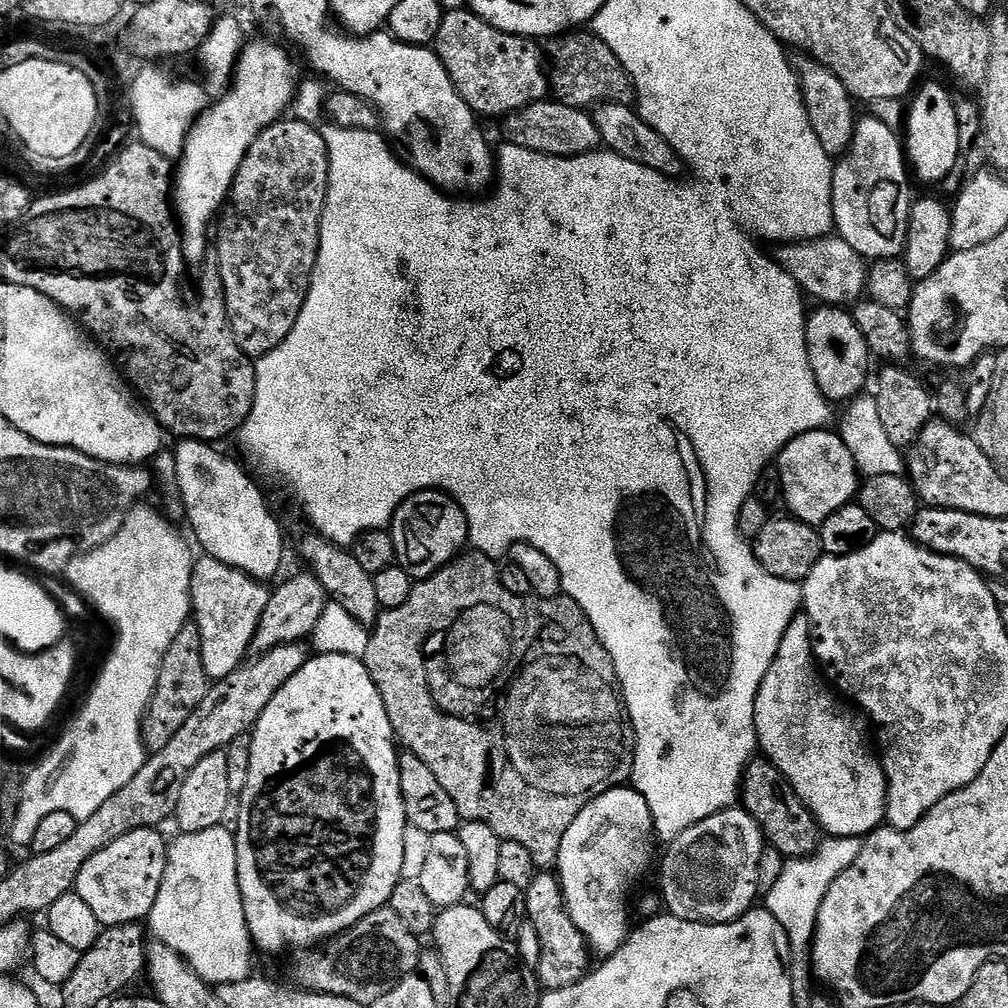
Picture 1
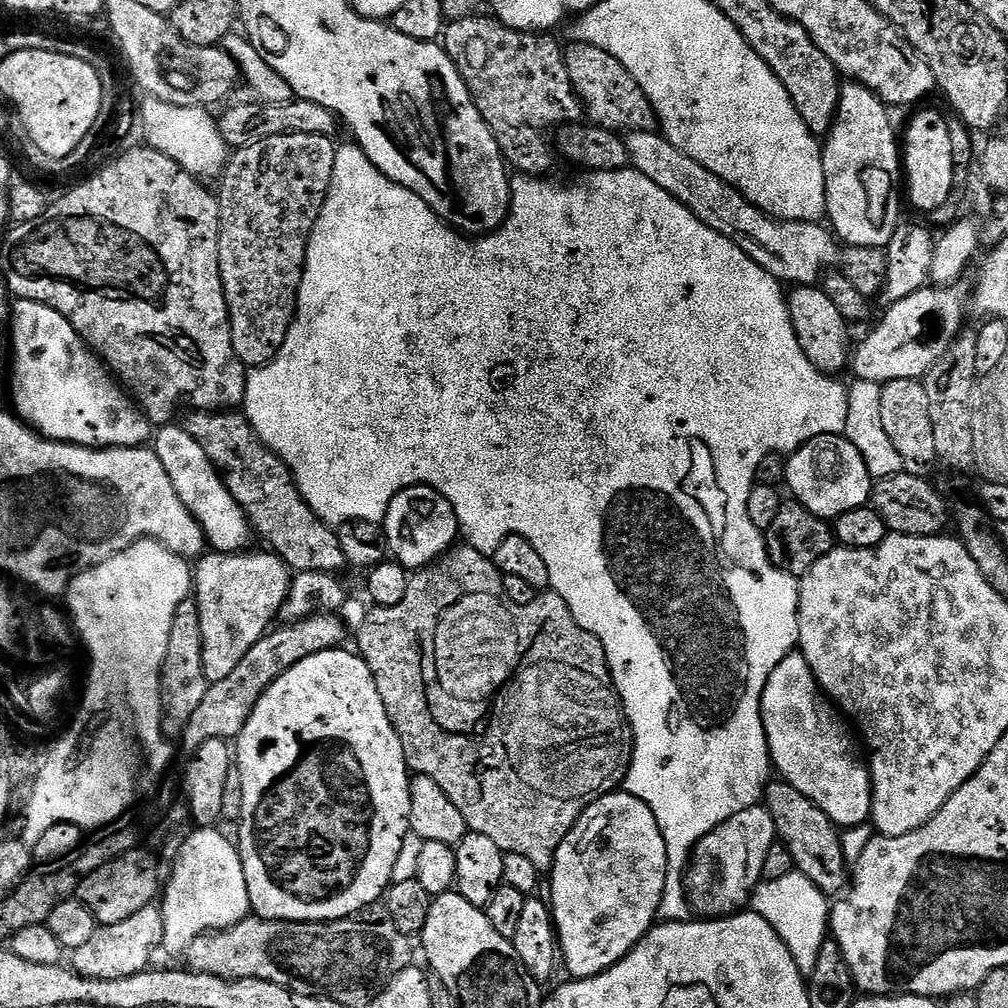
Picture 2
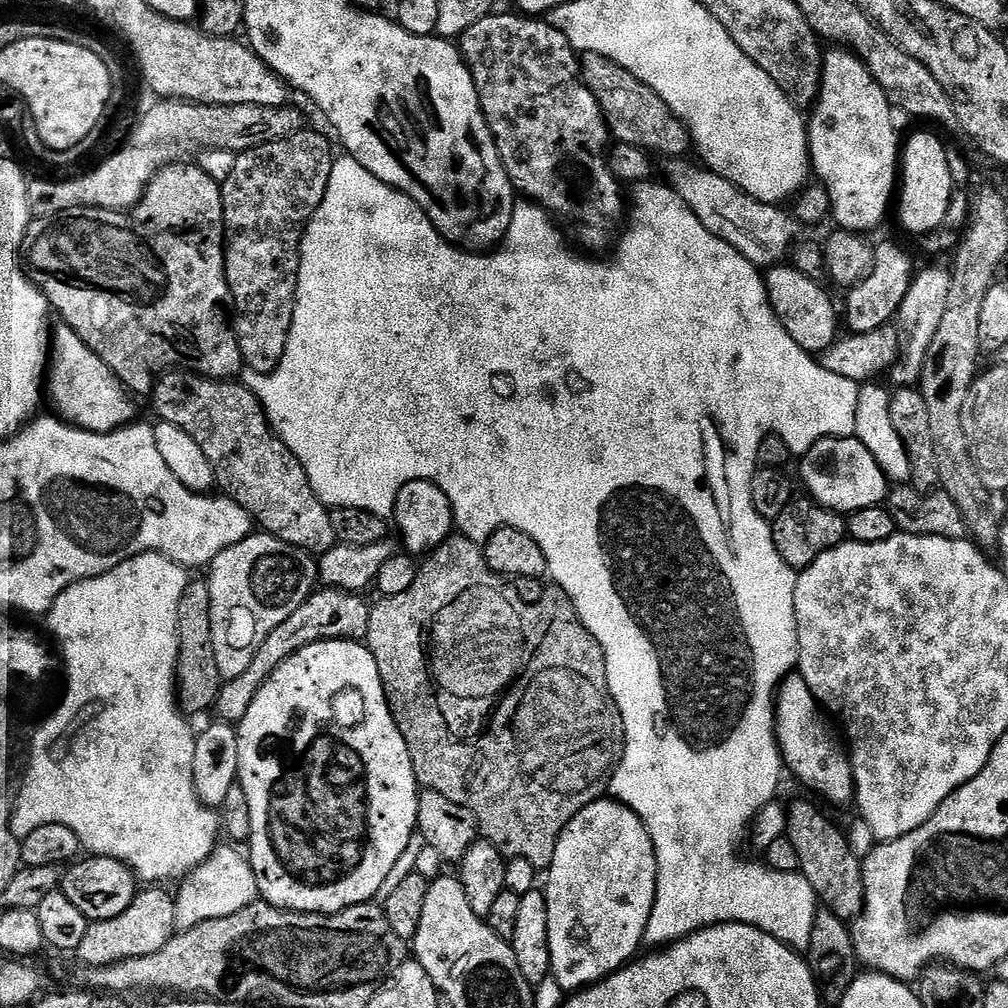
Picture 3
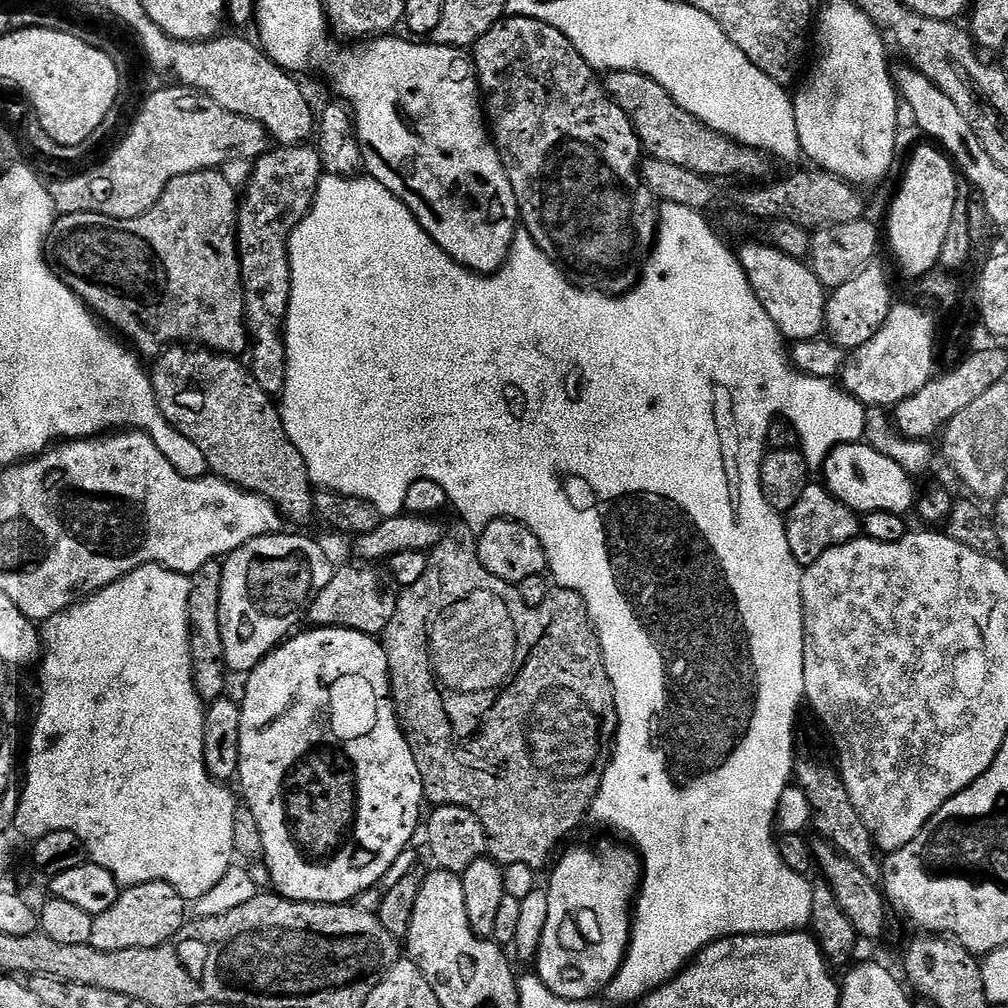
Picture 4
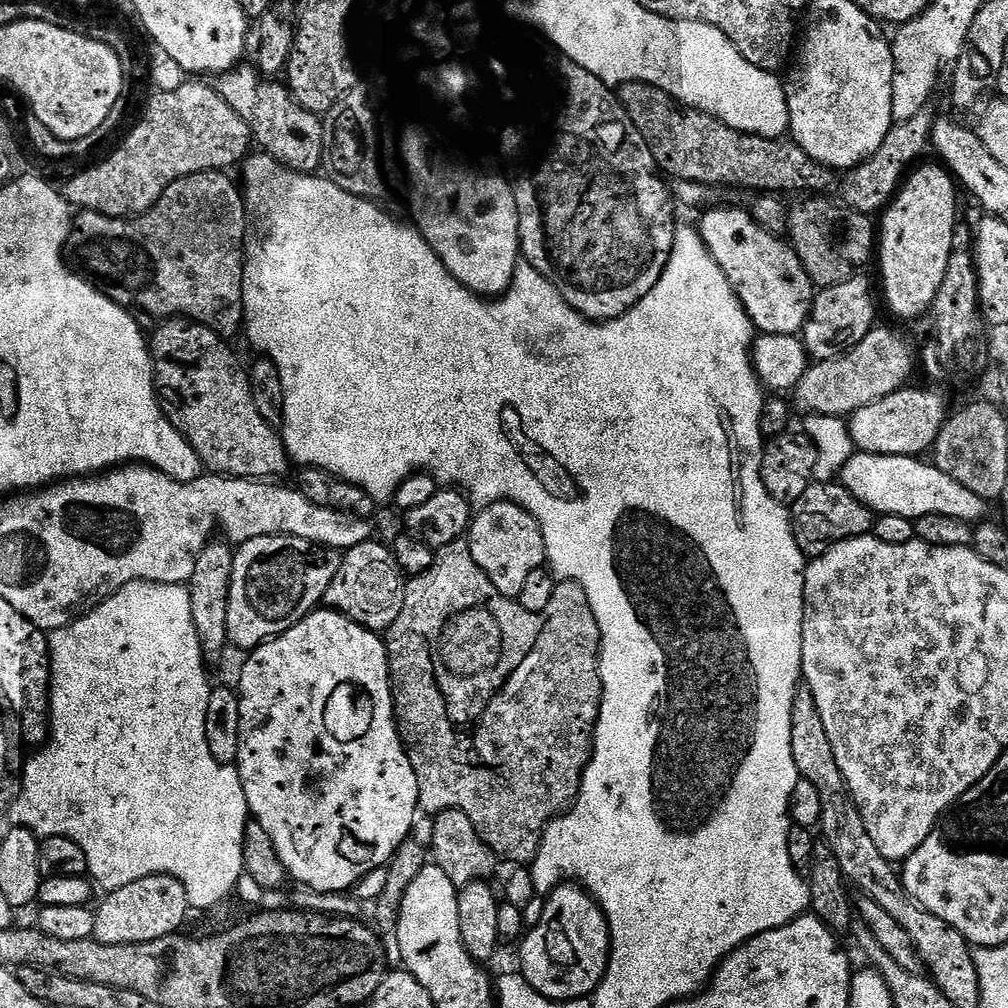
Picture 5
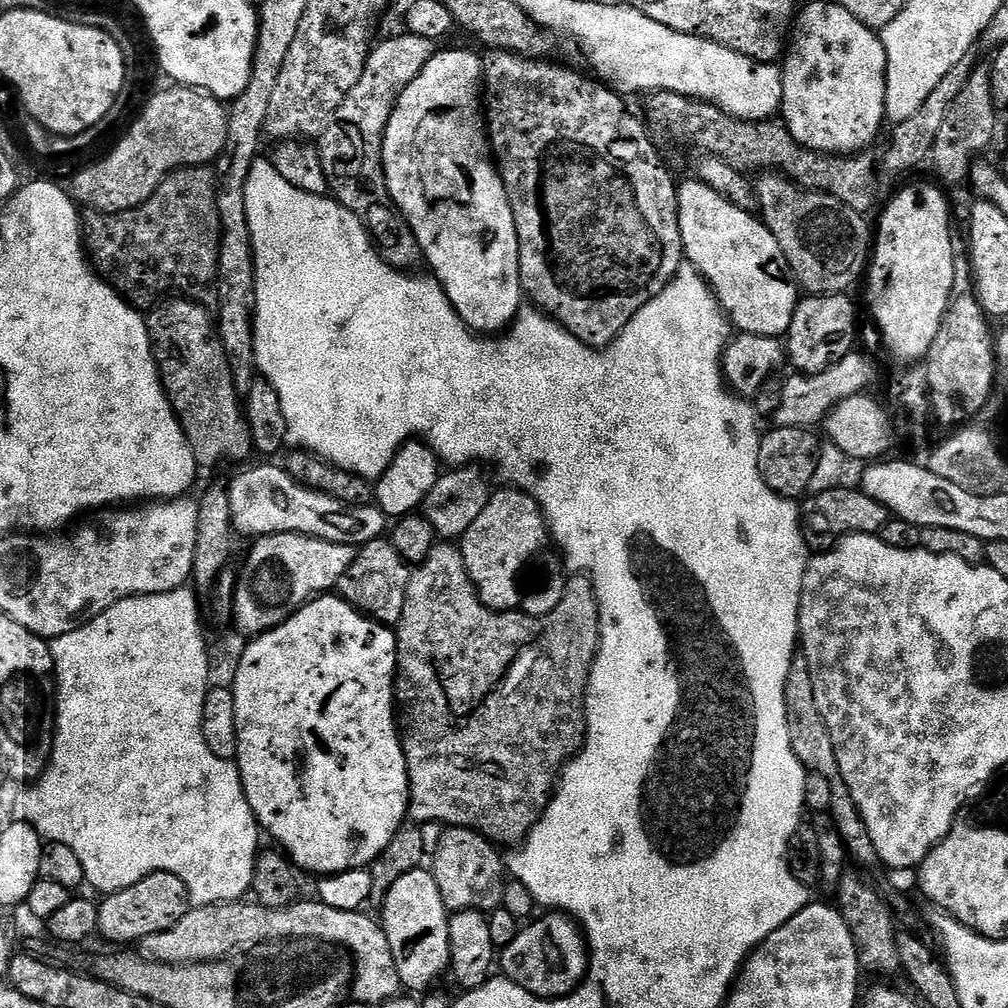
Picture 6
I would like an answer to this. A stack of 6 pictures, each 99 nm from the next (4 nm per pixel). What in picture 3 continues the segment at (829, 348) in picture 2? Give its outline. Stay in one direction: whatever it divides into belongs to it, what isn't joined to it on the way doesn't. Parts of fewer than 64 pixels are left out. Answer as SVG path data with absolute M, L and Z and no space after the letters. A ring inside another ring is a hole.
M777 266L767 269L768 301L776 317L782 322L786 334L811 354L823 354L836 343L842 320L836 317L836 304L828 297L825 285L802 274L794 266Z

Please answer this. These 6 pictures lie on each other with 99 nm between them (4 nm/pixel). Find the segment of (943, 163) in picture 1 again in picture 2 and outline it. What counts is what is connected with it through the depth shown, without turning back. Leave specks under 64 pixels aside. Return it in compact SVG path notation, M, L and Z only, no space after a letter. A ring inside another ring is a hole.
M920 112L902 132L902 172L906 177L906 196L920 212L932 212L948 200L952 183L958 179L954 166L954 146L950 142L949 117L940 112Z

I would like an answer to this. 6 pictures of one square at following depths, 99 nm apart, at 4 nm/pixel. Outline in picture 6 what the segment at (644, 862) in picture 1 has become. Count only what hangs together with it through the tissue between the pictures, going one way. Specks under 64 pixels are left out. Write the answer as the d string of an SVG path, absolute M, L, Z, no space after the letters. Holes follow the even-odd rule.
M548 914L545 920L535 920L521 927L514 942L499 953L499 971L501 968L507 979L543 999L568 996L582 983L588 972L588 942L580 931L580 925L570 916Z

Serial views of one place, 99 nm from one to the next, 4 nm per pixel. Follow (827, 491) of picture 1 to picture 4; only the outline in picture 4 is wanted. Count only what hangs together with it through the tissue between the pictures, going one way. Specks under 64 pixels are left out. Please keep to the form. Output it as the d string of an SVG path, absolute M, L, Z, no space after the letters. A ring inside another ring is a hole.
M867 442L843 444L828 455L822 469L822 483L846 506L858 514L865 512L899 512L907 513L916 504L916 490L913 477L886 454L879 453Z

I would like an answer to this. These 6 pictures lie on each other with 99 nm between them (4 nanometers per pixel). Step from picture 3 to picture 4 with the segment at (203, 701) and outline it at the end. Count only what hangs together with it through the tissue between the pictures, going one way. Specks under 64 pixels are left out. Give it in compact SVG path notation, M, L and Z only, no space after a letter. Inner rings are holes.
M220 560L206 562L197 572L192 573L190 602L188 603L188 627L190 629L190 654L192 655L192 677L201 701L221 699L228 688L230 673L222 650L220 629L220 599L222 598L222 574L224 566Z

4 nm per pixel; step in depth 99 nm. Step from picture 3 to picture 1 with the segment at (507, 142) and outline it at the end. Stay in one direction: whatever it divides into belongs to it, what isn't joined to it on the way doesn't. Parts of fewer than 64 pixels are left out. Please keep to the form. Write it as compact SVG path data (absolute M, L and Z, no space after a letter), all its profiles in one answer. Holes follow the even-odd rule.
M464 7L445 11L442 26L438 26L434 51L442 66L446 66L446 74L450 74L458 94L462 94L466 106L470 106L470 110L476 113L477 117L507 118L510 113L522 110L535 100L543 100L549 95L550 76L546 71L546 52L541 45L539 48L536 44L539 43L531 36L519 36L498 30L493 24Z

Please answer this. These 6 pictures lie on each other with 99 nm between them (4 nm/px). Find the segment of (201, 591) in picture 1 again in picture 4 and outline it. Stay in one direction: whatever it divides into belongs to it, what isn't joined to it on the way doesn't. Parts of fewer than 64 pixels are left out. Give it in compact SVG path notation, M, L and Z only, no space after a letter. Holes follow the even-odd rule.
M277 534L254 538L250 542L246 542L246 546L231 552L223 561L220 629L222 630L222 650L228 663L229 673L247 674L253 672L264 660L264 657L297 627L295 624L302 620L301 613L307 609L310 603L314 584L319 589L326 586L326 582L330 582L334 565L328 561L327 554L320 552L319 546L308 536L288 535ZM311 556L316 556L316 581L313 588Z

